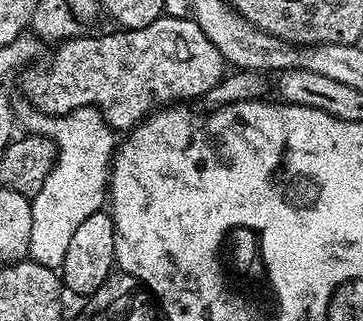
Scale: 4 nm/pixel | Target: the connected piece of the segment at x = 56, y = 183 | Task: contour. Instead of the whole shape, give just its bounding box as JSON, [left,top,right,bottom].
[22,105,116,271]

